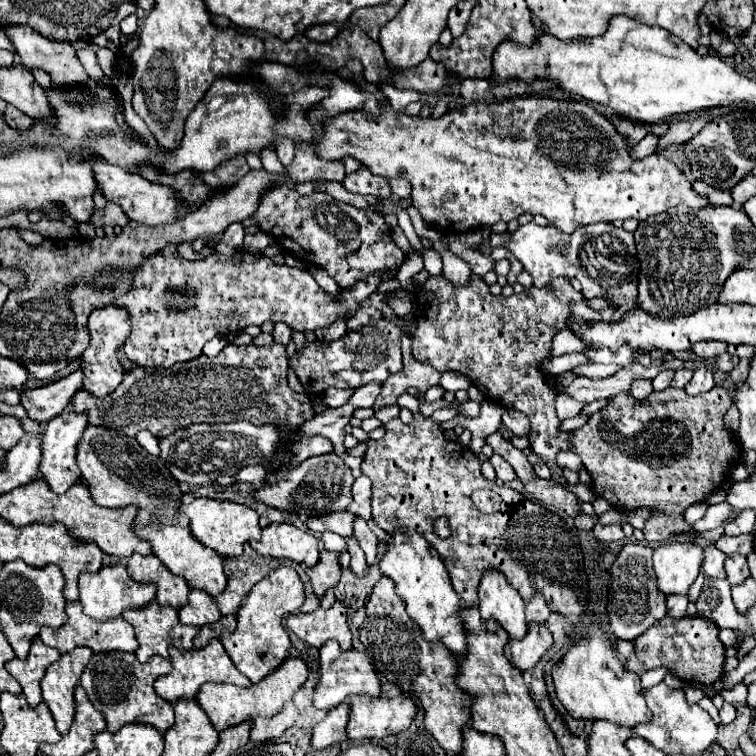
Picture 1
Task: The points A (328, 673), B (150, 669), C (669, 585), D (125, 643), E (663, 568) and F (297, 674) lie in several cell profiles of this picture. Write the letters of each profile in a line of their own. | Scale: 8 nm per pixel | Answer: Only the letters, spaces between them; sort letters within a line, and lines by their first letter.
A
B
C E
D
F

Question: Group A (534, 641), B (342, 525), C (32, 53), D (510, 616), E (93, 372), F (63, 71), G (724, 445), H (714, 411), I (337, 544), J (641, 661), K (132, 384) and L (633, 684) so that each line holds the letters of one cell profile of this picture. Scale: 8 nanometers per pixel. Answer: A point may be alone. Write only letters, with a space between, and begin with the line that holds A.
A
B
C F
D
E
G H
I
J
K
L

